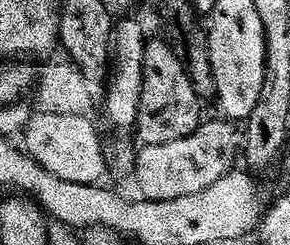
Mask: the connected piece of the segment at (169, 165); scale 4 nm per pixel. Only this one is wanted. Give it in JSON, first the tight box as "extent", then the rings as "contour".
{"extent":[136,121,240,202],"contour":[[[203,121],[198,131],[184,140],[172,140],[159,146],[142,146],[136,154],[136,175],[141,197],[147,202],[180,200],[212,188],[216,180],[235,169],[234,161],[240,158],[240,136],[233,121]]]}

